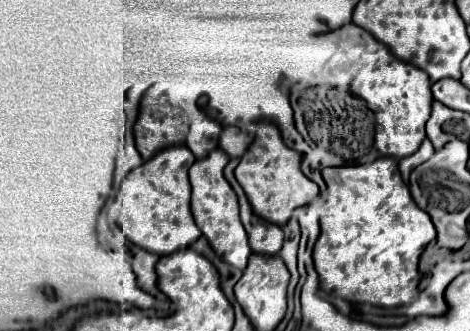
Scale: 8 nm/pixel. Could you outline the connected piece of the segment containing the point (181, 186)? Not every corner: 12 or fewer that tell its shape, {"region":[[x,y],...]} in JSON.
{"region":[[173,145],[121,181],[114,202],[131,243],[167,255],[199,239]]}

